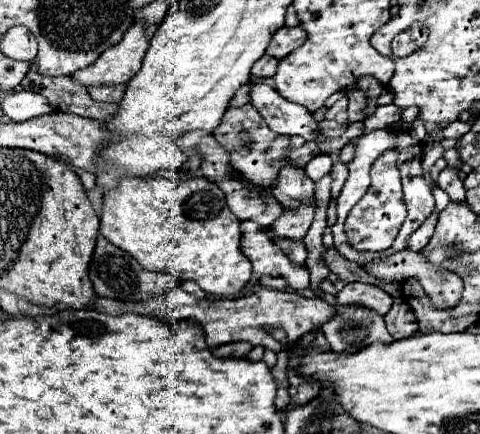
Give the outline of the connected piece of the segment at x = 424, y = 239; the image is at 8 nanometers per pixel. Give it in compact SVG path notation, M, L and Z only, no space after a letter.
M431 214L431 216L421 224L421 228L417 228L417 230L413 232L413 236L409 236L407 248L409 248L409 250L421 250L421 248L429 242L429 238L433 236L435 222L437 222L437 216Z

